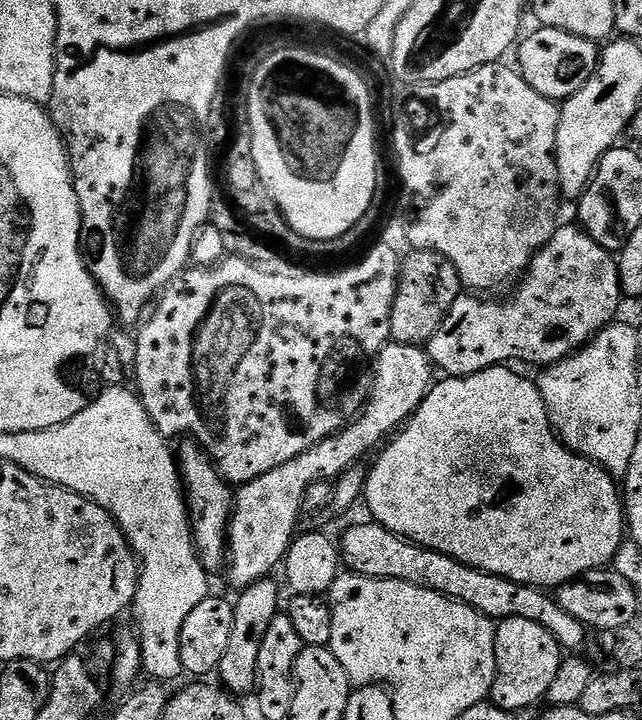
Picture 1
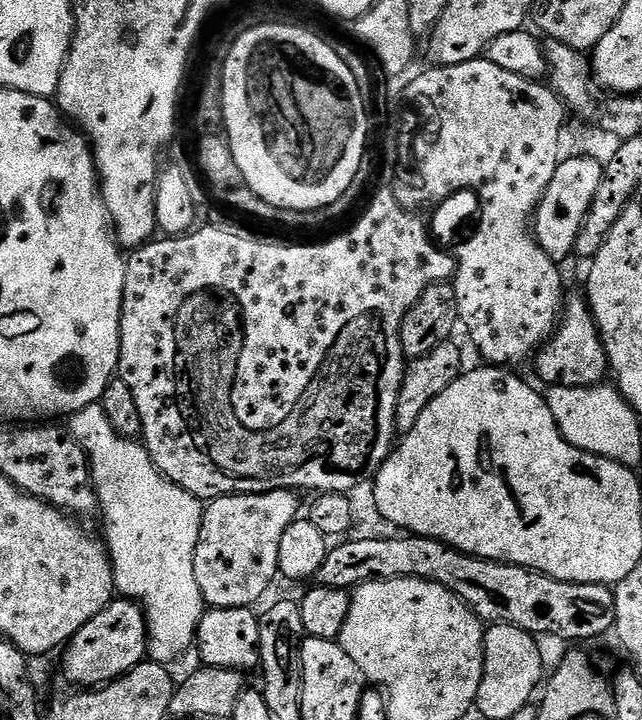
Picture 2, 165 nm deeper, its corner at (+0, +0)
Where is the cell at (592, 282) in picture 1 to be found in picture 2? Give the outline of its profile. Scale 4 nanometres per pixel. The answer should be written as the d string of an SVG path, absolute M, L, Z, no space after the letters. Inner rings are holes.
M569 295L565 299L556 330L548 343L535 353L535 360L536 372L544 386L589 388L595 384L605 383L609 375L606 350L602 346L596 319L592 316L592 308L583 295Z

